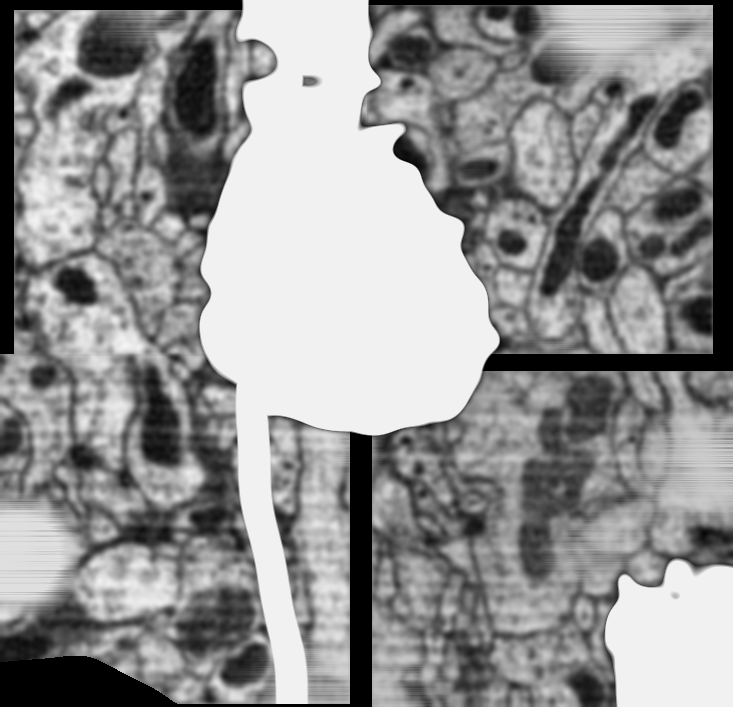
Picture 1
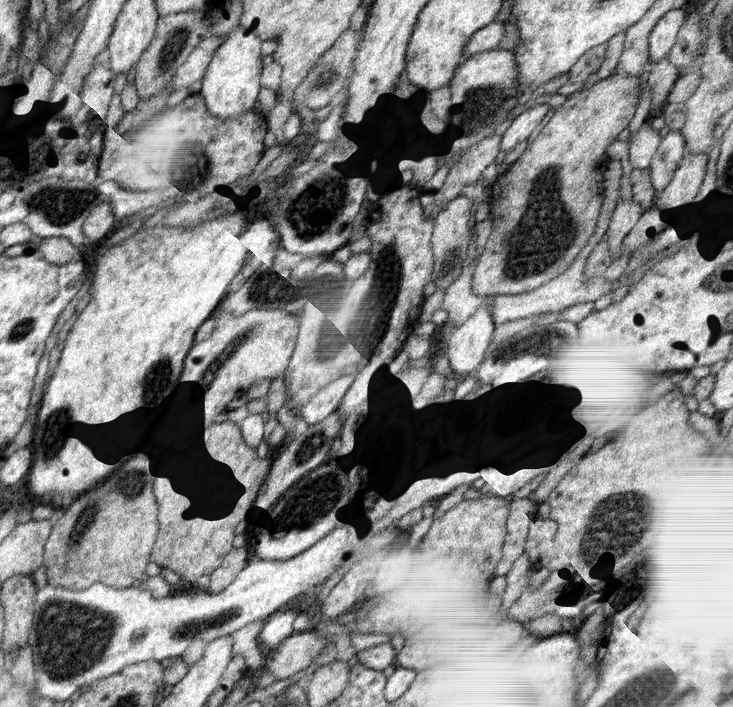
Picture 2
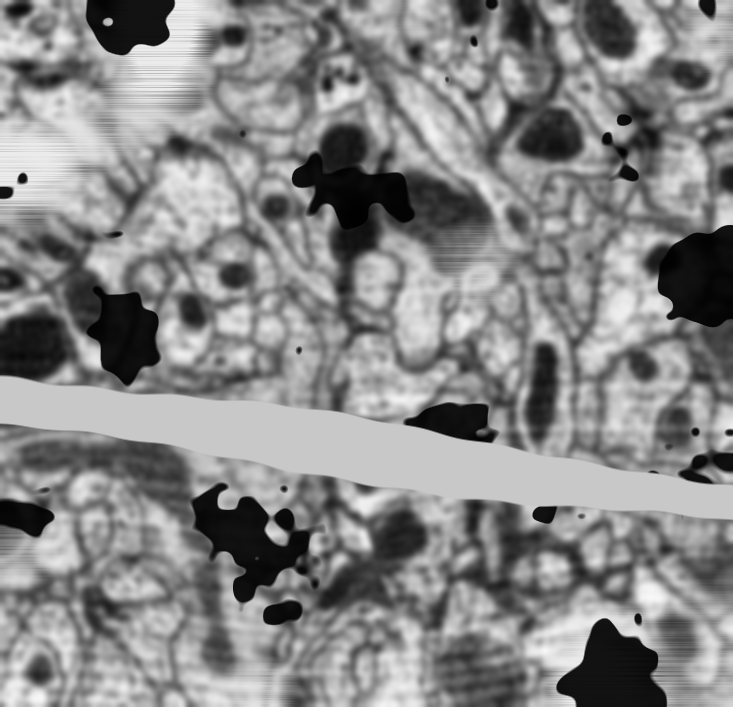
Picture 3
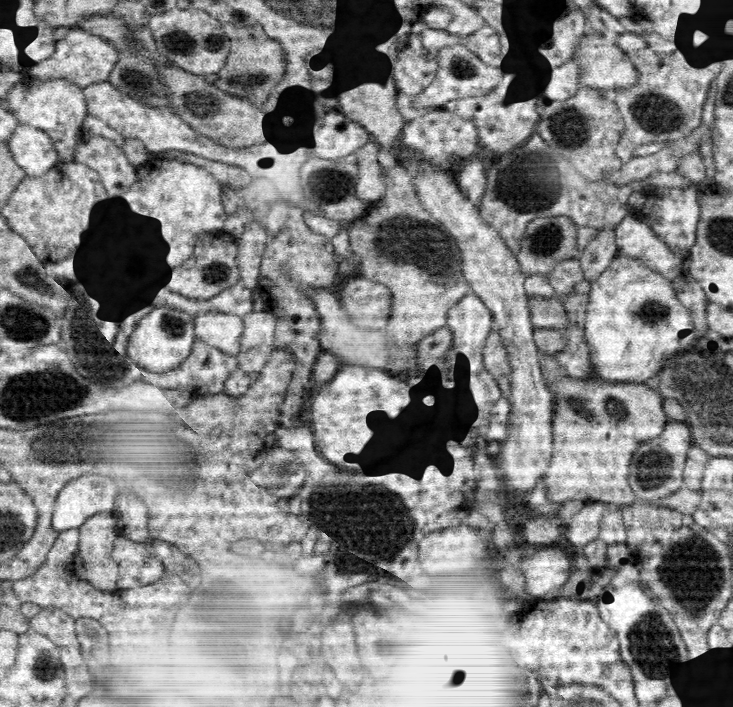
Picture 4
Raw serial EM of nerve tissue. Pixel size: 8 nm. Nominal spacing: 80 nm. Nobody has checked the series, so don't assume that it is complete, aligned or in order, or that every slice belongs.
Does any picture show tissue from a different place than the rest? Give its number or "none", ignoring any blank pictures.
2

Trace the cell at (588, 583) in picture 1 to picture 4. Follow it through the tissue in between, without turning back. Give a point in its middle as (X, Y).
(140, 621)

